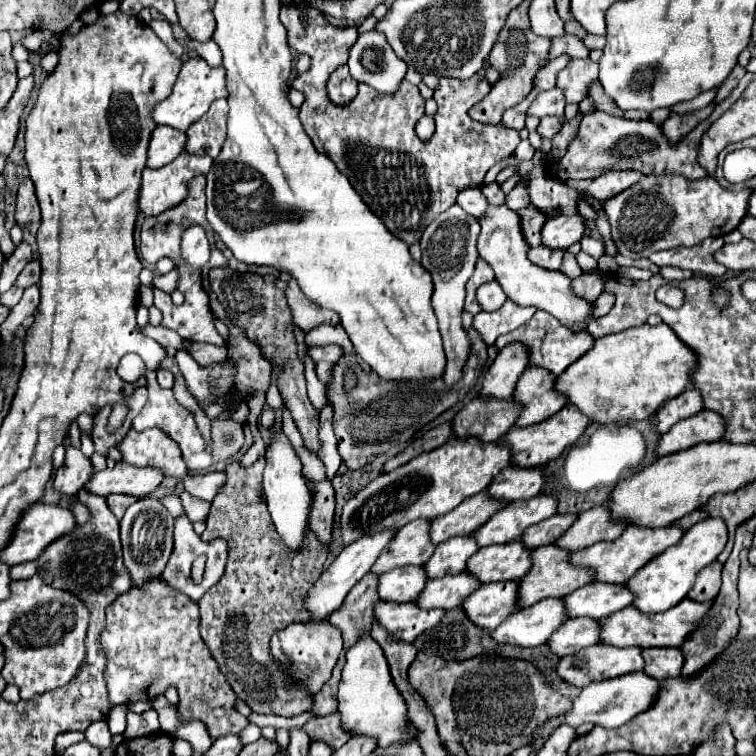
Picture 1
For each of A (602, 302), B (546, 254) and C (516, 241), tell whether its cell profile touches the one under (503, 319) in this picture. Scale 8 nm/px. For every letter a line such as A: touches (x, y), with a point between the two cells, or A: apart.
A: apart
B: apart
C: touches (521, 305)

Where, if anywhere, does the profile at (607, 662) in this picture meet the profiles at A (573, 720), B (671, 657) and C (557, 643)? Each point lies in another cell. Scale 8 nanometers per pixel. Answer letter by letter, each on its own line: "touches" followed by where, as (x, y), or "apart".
A: touches (612, 678)
B: touches (643, 659)
C: touches (578, 650)

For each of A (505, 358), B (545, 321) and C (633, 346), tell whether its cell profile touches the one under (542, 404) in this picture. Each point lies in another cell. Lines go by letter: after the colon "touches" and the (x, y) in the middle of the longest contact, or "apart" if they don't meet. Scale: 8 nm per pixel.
A: touches (516, 382)
B: touches (544, 368)
C: touches (558, 392)

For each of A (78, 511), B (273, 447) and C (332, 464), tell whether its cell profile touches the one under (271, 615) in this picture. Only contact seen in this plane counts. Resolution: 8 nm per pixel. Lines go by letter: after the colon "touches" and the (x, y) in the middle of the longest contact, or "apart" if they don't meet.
A: apart
B: touches (272, 518)
C: apart

